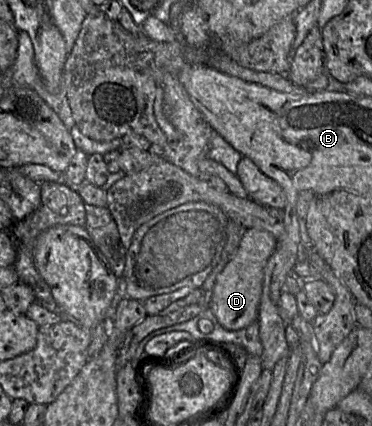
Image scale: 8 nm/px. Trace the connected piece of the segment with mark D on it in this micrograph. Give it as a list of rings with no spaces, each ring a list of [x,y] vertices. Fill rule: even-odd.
[[[247,229],[236,253],[216,277],[209,309],[217,322],[226,330],[241,330],[257,321],[263,293],[265,267],[276,247],[277,240],[270,232]]]

